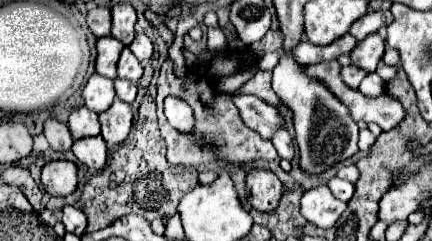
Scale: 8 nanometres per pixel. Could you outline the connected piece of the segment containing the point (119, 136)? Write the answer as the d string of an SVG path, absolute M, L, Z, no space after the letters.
M116 99L110 109L100 113L100 125L102 125L102 137L108 145L124 143L132 129L132 111L130 105Z

